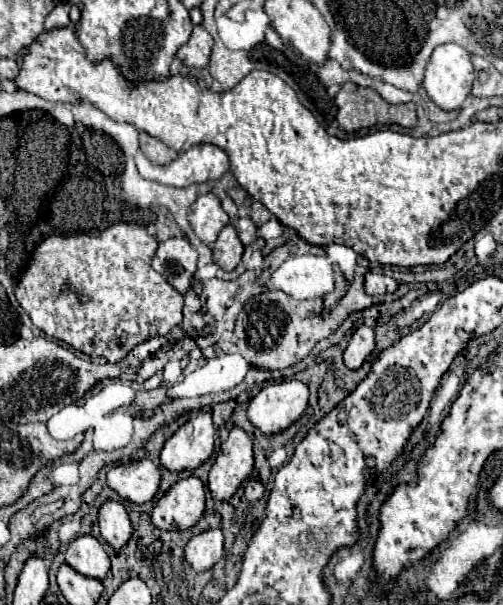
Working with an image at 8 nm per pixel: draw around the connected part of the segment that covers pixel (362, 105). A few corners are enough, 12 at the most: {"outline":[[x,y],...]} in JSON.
{"outline":[[344,83],[334,103],[344,131],[390,123],[416,127],[416,103],[390,105]]}

